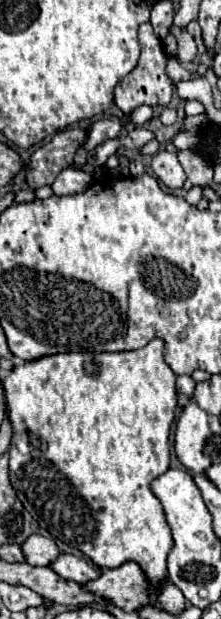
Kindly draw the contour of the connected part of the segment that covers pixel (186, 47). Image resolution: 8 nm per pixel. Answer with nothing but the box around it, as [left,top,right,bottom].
[170,26,196,62]

